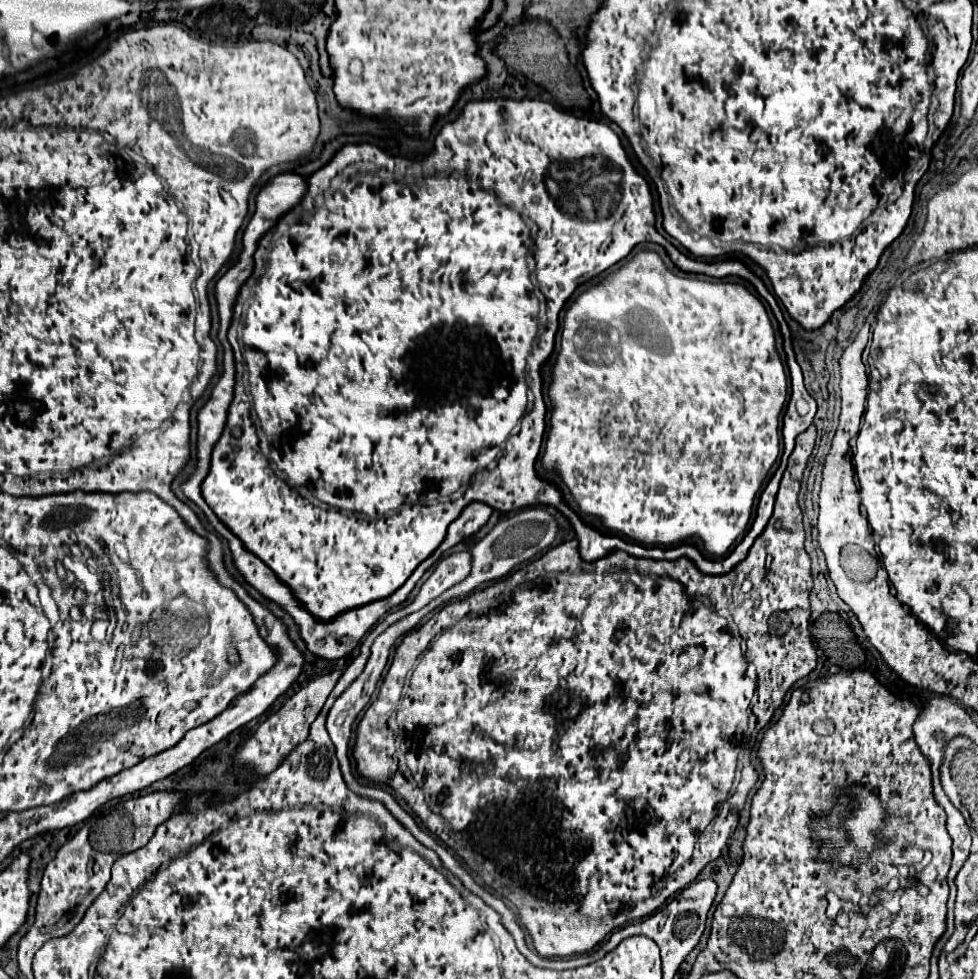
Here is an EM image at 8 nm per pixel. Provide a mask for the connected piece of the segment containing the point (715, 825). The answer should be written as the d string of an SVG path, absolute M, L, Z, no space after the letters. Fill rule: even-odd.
M809 426L803 434L799 434L799 444L795 444L793 454L789 456L789 464L777 492L773 516L765 532L757 538L757 544L751 548L753 552L757 550L765 552L763 556L765 560L771 558L771 562L767 564L765 578L761 580L761 586L759 586L759 594L761 594L759 610L763 612L763 620L755 622L755 628L765 628L765 648L755 648L755 658L753 654L745 656L743 640L739 636L737 626L731 624L725 616L721 616L717 604L713 602L715 576L713 580L703 580L703 578L699 580L701 594L687 590L685 562L691 562L691 560L639 558L637 560L639 570L641 568L649 570L649 574L655 574L655 576L629 572L629 568L621 568L621 572L599 572L603 570L603 558L597 562L581 560L577 552L577 540L563 542L547 550L539 560L533 560L527 566L515 570L507 578L469 594L463 600L455 600L447 604L443 610L435 612L423 626L409 632L405 636L409 640L403 638L401 644L397 646L391 668L385 674L377 700L367 708L365 716L361 718L357 726L357 740L353 746L357 772L359 776L367 780L385 782L397 794L401 794L401 798L421 818L421 822L429 828L429 832L433 832L441 842L445 842L445 846L453 848L455 854L467 864L467 868L475 872L489 888L493 888L505 900L513 902L515 910L519 912L521 924L529 930L535 950L541 956L565 958L565 956L589 952L609 932L623 926L625 922L641 920L643 916L653 914L659 906L665 904L667 898L683 890L683 886L691 884L711 860L719 858L729 836L735 832L739 824L739 812L745 806L749 790L757 782L757 774L751 768L747 758L743 758L745 766L741 768L739 780L735 780L739 754L745 752L747 746L753 747L758 733L771 722L773 712L783 704L787 690L797 680L807 678L817 666L817 650L809 634L809 618L811 618L809 592L813 588L811 558L803 548L805 530L803 530L801 508L797 504L797 494L801 486L799 480L803 476L803 470L807 466L813 446L815 446L815 426ZM747 658L751 664L755 664L757 678L759 678L757 680L759 700L755 704L757 728L754 729L750 739L749 706L755 694L755 682L747 676L747 666L749 666ZM685 862L689 862L689 870L683 870L683 876L677 878L677 872Z

